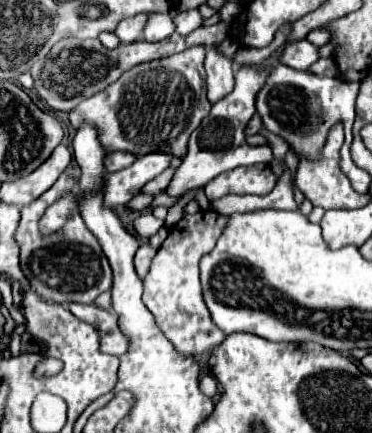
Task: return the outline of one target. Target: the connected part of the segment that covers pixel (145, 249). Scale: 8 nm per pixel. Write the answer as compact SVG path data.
M147 242L141 244L141 248L137 250L137 254L135 254L135 270L137 270L139 278L145 278L145 276L147 276L155 252L157 252L157 250L155 250L151 244L147 244Z

